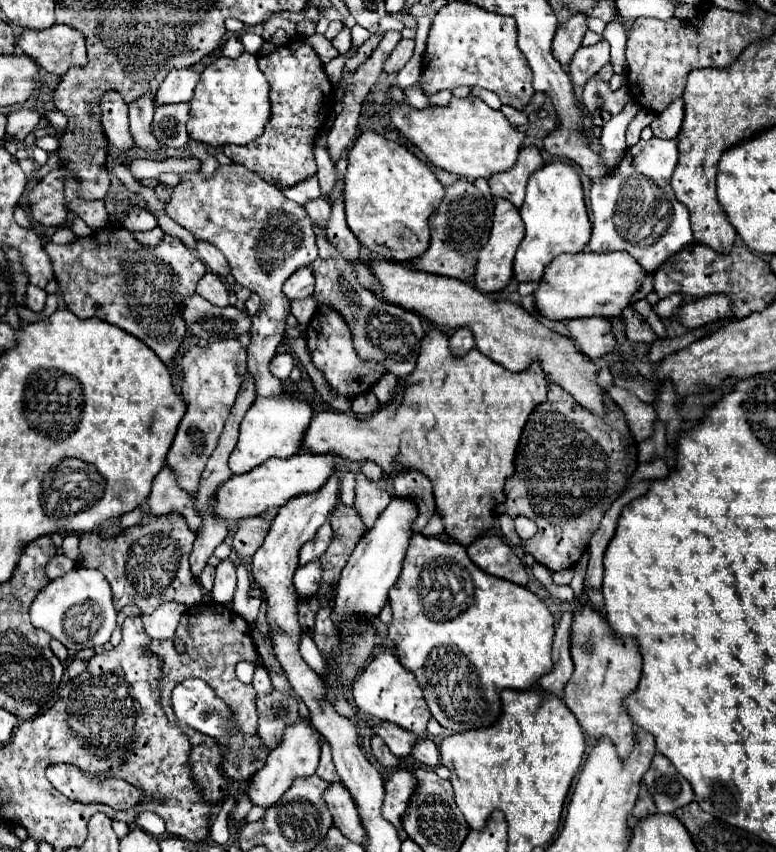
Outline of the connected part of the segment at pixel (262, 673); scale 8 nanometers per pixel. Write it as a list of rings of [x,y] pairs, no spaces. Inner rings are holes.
[[[257,667],[255,669],[253,687],[255,687],[255,691],[259,695],[265,695],[265,693],[271,693],[273,691],[273,685],[271,685],[271,679],[269,679],[269,673],[265,671],[265,667]]]

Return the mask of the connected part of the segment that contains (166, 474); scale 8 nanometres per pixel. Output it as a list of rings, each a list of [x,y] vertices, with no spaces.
[[[167,465],[159,471],[159,475],[153,481],[153,489],[149,495],[149,509],[155,515],[165,513],[181,513],[187,519],[187,525],[193,533],[197,533],[203,525],[203,517],[199,515],[195,507],[195,495],[179,489],[177,475]]]

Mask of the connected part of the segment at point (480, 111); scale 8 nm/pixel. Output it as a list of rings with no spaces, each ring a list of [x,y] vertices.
[[[473,93],[465,99],[453,97],[449,105],[431,105],[425,109],[415,109],[407,103],[393,103],[389,117],[393,127],[417,145],[427,161],[469,181],[479,177],[489,179],[499,171],[511,169],[525,137],[525,133],[517,131],[501,111],[491,109]]]

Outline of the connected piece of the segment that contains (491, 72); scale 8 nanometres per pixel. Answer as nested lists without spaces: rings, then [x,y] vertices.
[[[447,1],[435,15],[427,51],[423,55],[421,87],[425,93],[437,93],[459,85],[489,89],[499,95],[503,105],[511,105],[519,111],[529,105],[535,95],[533,71],[517,47],[515,19],[485,11],[483,7],[465,1]]]

